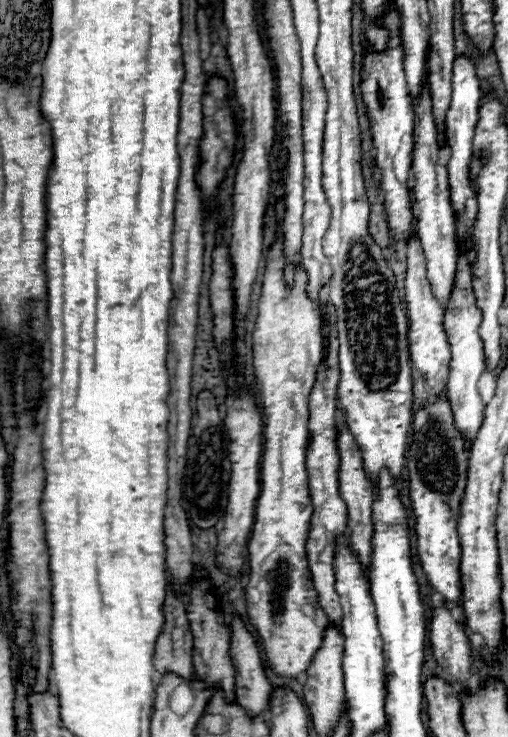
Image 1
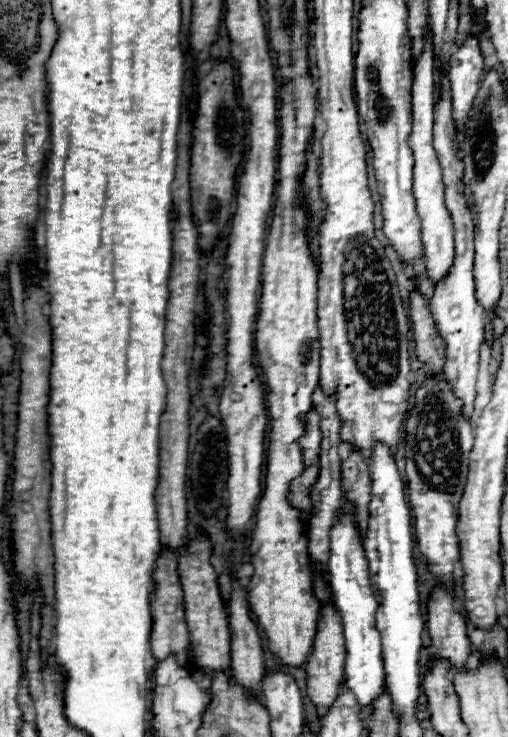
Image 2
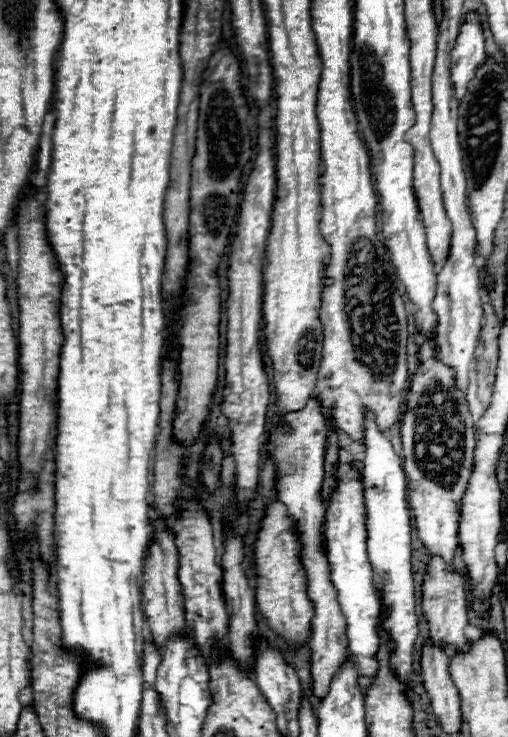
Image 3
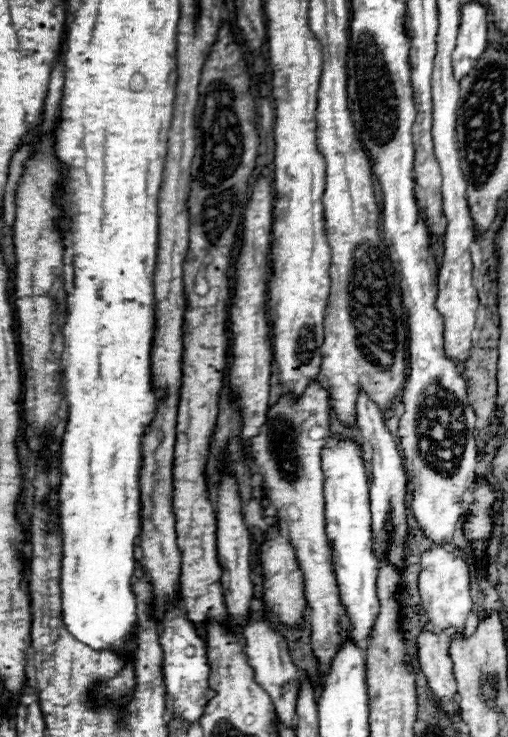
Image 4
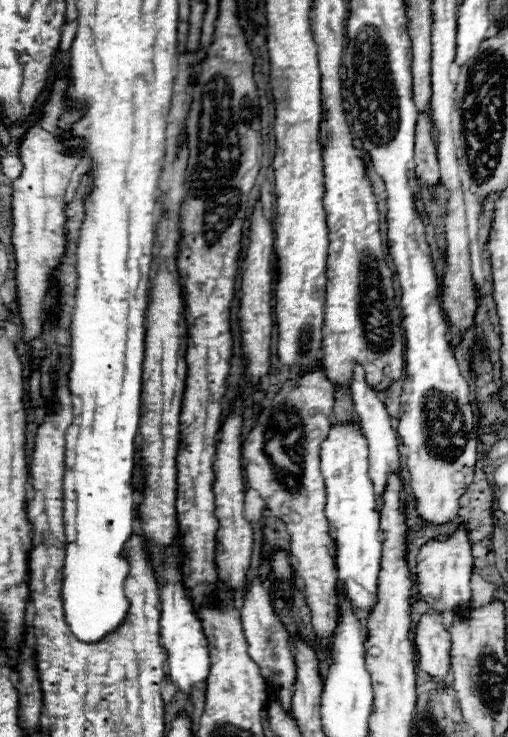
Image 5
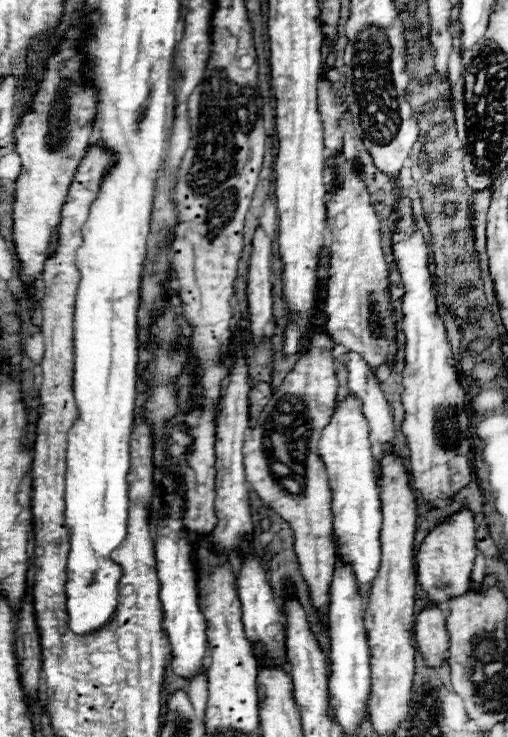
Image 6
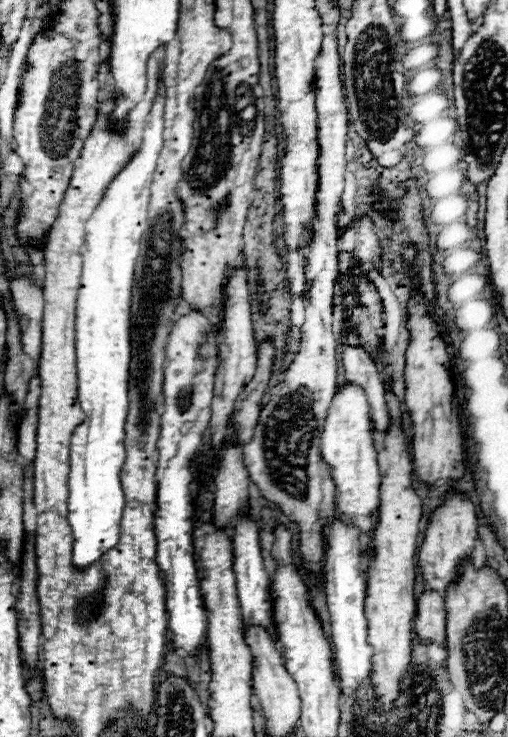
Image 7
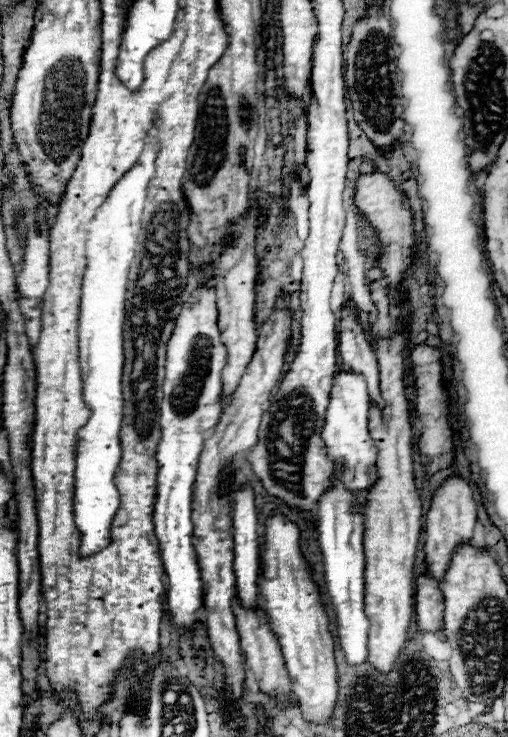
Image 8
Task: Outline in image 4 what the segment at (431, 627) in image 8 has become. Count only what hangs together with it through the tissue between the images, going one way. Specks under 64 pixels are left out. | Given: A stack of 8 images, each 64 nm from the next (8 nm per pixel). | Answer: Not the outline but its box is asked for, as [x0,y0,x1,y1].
[416,632,456,714]

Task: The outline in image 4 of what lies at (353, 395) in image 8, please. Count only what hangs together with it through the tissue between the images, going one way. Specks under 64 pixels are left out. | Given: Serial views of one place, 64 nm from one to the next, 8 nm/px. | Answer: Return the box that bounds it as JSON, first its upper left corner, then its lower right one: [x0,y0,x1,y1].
[322,440,378,644]

